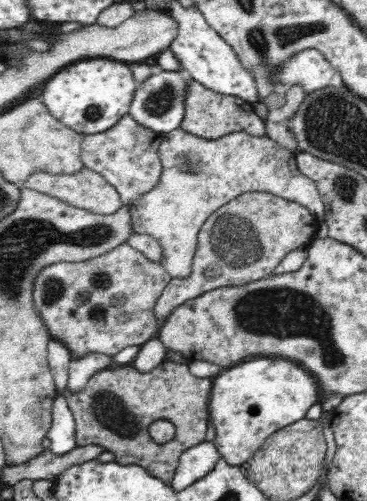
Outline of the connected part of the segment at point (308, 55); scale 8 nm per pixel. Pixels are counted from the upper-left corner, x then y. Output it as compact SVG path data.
M306 49L302 53L296 53L274 77L276 85L282 85L284 89L296 85L296 81L306 87L306 93L320 91L322 85L330 83L334 73L338 69L322 55L318 49Z

